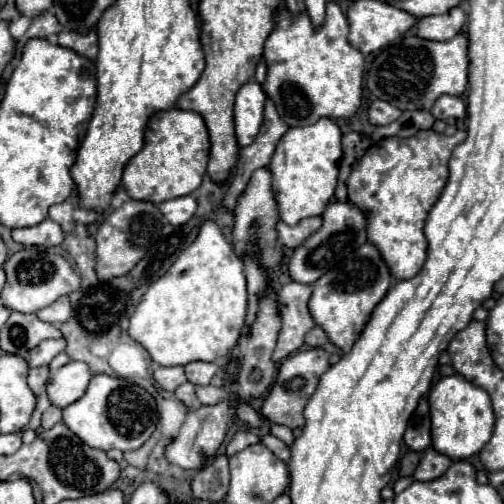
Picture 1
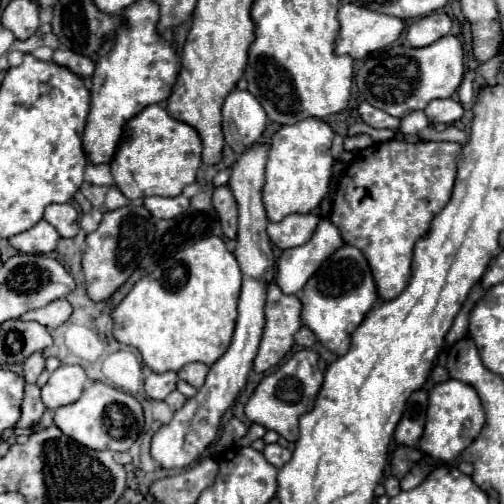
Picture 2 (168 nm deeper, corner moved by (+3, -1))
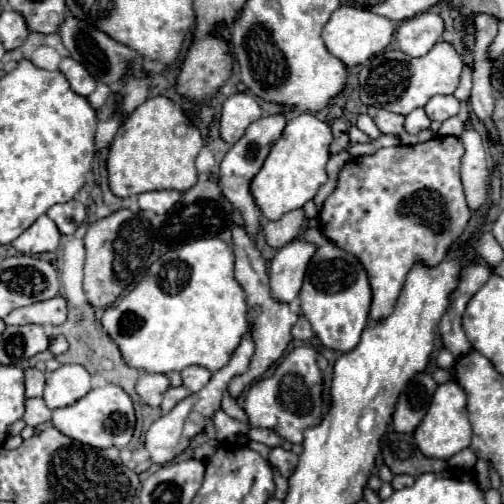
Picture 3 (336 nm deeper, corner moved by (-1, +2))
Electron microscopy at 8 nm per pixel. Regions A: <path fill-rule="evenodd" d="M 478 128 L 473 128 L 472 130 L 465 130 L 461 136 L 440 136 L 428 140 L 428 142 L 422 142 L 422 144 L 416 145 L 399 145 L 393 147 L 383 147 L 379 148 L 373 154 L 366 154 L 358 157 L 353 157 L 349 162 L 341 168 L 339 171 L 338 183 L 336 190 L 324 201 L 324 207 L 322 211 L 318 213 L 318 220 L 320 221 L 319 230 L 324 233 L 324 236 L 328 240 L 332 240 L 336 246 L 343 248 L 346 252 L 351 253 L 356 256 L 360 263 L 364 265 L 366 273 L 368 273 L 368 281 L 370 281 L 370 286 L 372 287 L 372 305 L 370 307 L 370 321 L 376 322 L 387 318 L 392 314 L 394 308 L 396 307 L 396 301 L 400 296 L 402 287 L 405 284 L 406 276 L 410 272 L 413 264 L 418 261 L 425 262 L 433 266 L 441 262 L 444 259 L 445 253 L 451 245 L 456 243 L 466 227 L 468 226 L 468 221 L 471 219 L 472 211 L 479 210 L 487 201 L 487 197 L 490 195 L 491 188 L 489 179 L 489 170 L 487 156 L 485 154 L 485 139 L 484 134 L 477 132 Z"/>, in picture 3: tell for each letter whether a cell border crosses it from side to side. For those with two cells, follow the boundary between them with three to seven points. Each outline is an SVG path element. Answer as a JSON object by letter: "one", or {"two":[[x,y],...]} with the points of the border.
{"A":{"two":[[459,137],[464,148],[460,158],[460,180],[466,203],[471,211]]}}

